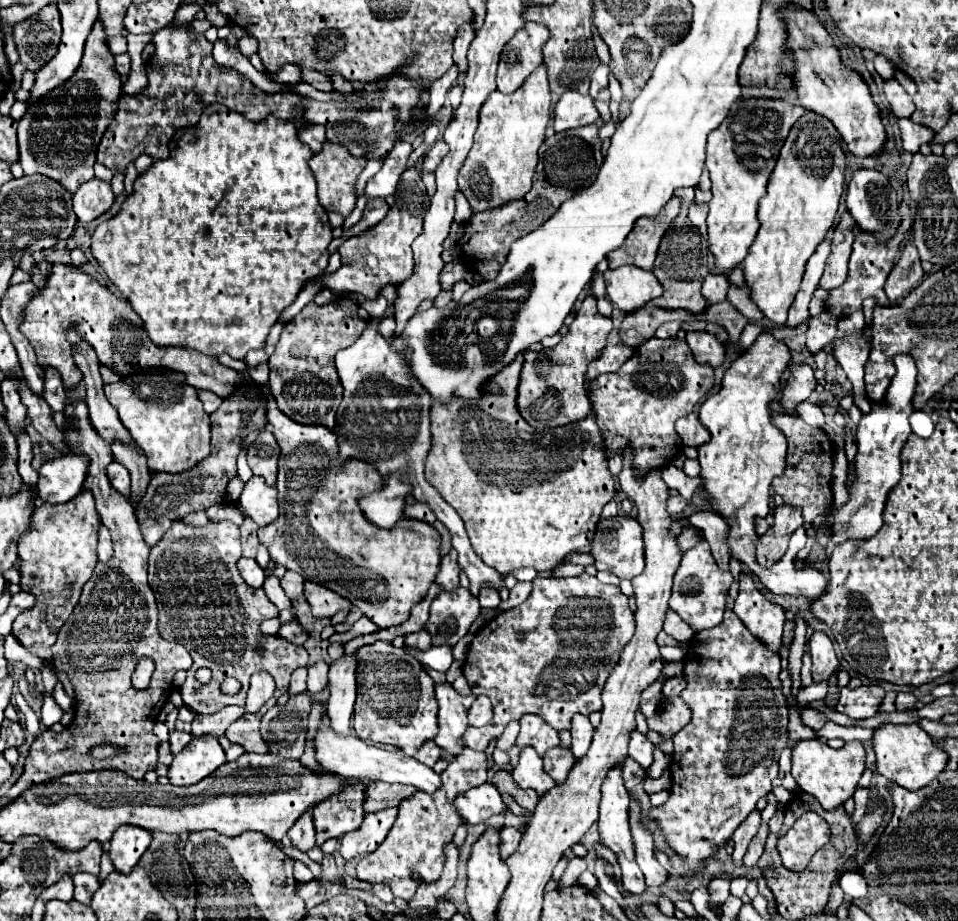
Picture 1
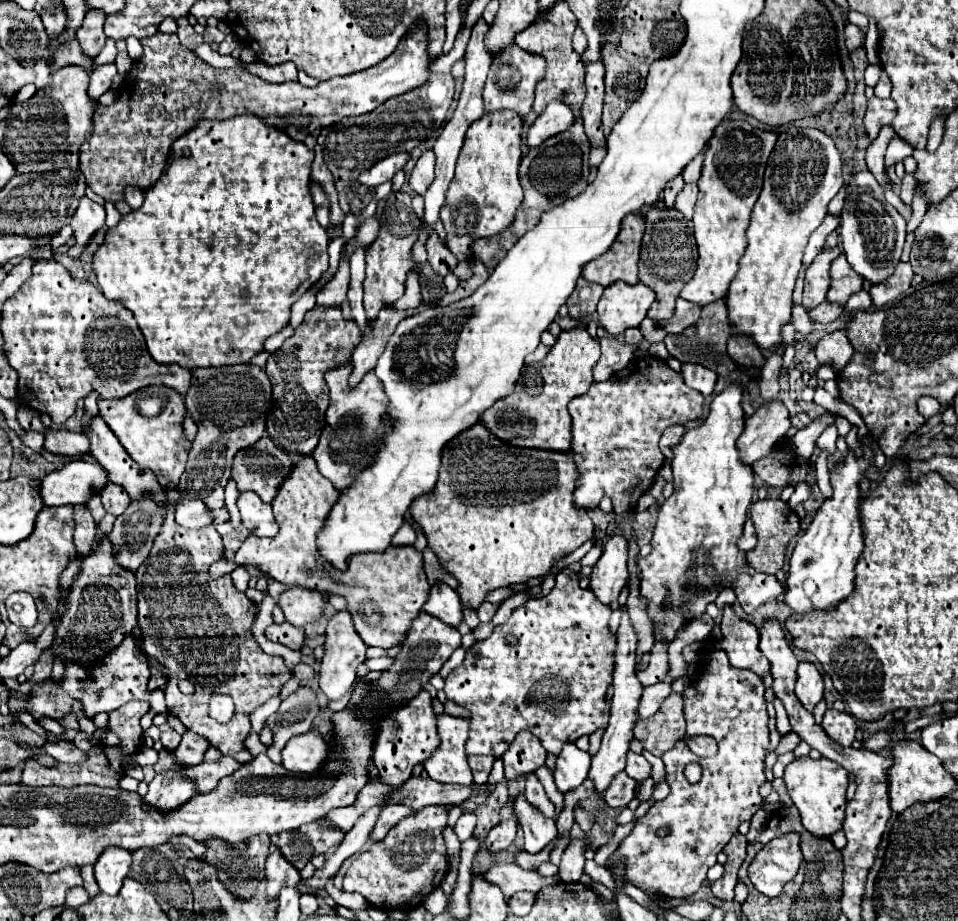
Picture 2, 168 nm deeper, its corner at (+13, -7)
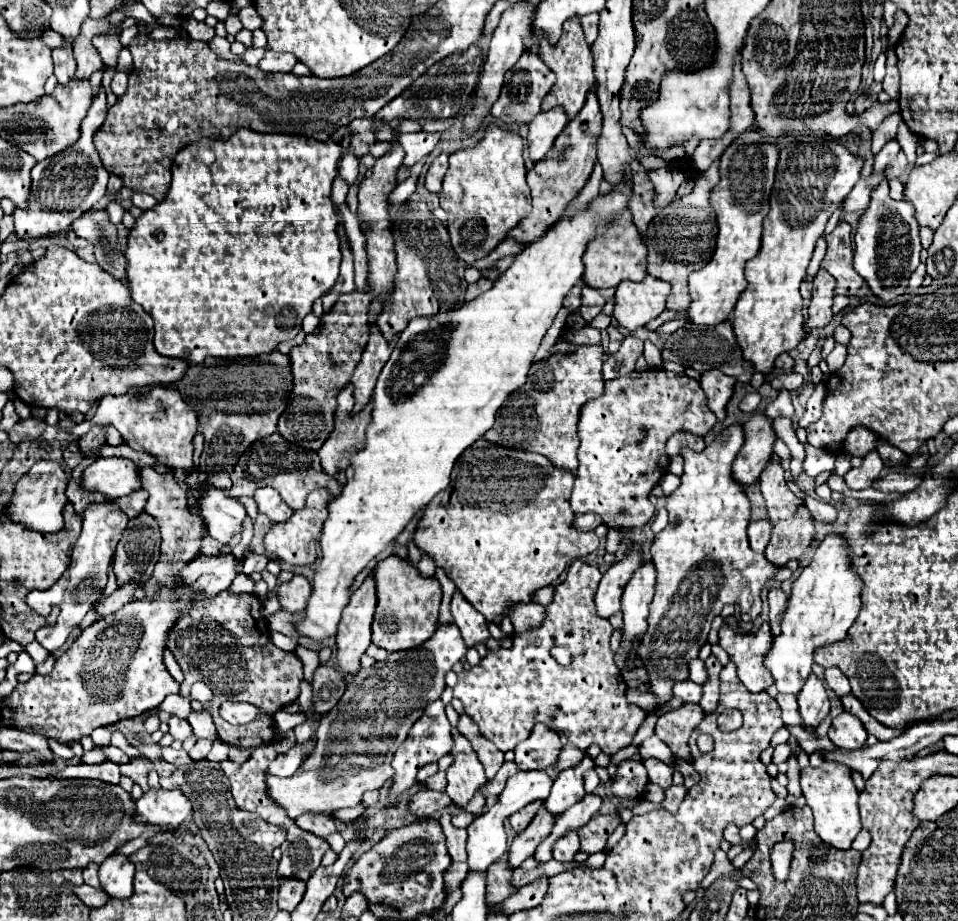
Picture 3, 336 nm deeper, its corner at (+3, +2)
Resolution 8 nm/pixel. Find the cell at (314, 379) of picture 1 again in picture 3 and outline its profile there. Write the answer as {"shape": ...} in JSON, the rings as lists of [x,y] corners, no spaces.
{"shape":[[[352,291],[340,295],[332,313],[324,315],[324,325],[320,331],[306,335],[304,343],[290,351],[294,389],[288,403],[288,411],[280,415],[278,433],[290,443],[308,441],[310,451],[318,451],[334,429],[336,395],[348,385],[354,367],[368,343],[368,309],[372,297],[368,293]]]}

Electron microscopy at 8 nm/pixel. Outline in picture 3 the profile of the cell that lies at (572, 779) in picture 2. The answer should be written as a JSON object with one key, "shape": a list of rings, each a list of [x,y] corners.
{"shape":[[[586,755],[580,765],[576,767],[570,767],[570,769],[564,769],[558,779],[554,781],[552,785],[552,791],[550,791],[550,797],[544,801],[544,807],[548,809],[548,813],[556,819],[560,817],[568,807],[572,807],[574,803],[582,801],[586,791],[584,791],[584,771],[592,769],[594,767],[594,761]]]}

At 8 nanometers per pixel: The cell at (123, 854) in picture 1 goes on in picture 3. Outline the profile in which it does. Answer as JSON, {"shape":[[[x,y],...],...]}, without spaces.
{"shape":[[[110,855],[98,871],[104,893],[112,899],[128,899],[132,895],[134,865],[124,855]]]}

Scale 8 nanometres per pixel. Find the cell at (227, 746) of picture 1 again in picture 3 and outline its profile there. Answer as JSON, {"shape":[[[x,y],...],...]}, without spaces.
{"shape":[[[192,711],[192,713],[188,715],[188,723],[192,725],[192,731],[194,731],[198,737],[208,737],[208,739],[212,739],[212,741],[218,739],[212,717],[210,717],[208,711]]]}

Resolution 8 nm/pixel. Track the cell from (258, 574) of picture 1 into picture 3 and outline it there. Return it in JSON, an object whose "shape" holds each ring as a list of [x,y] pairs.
{"shape":[[[248,551],[246,553],[246,559],[244,559],[244,573],[246,575],[250,575],[250,573],[254,573],[254,571],[264,571],[266,569],[266,563],[270,561],[270,557],[268,555],[260,555],[260,553],[256,553],[256,551]]]}

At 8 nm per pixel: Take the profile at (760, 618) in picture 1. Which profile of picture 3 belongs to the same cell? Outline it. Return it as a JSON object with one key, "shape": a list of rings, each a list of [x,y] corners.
{"shape":[[[762,623],[758,633],[740,635],[728,625],[722,625],[718,631],[720,647],[730,655],[730,661],[736,665],[738,677],[750,693],[766,691],[772,685],[768,671],[764,671],[764,651],[768,651],[768,643],[772,643],[770,625]]]}

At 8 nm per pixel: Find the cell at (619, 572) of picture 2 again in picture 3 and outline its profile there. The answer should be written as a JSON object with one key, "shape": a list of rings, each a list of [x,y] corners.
{"shape":[[[634,545],[632,551],[622,559],[620,563],[612,565],[604,575],[602,581],[594,593],[596,601],[596,613],[602,619],[610,619],[614,613],[620,611],[620,597],[624,591],[624,583],[628,583],[628,575],[636,571],[636,567],[642,563],[640,559],[640,547]]]}

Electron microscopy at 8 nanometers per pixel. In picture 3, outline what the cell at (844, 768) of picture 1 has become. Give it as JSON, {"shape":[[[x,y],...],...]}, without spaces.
{"shape":[[[822,763],[816,769],[806,767],[800,775],[800,785],[806,797],[806,805],[814,813],[814,831],[818,833],[818,837],[840,851],[848,851],[854,837],[862,829],[858,813],[858,791],[852,783],[850,769],[838,763]]]}

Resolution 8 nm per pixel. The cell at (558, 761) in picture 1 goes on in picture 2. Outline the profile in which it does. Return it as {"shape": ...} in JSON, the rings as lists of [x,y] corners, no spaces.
{"shape":[[[534,772],[526,774],[526,798],[530,800],[530,804],[542,808],[544,816],[556,816],[556,806],[554,802],[546,796],[544,792],[544,786],[540,784],[538,776]]]}

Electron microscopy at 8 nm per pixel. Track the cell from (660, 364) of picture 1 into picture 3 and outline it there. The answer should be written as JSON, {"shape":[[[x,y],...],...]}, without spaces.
{"shape":[[[648,369],[606,381],[604,395],[580,411],[580,465],[570,497],[572,511],[596,513],[610,529],[644,527],[656,513],[648,495],[666,475],[670,463],[664,451],[666,441],[678,431],[706,437],[714,423],[716,417],[706,405],[700,383],[686,375]]]}

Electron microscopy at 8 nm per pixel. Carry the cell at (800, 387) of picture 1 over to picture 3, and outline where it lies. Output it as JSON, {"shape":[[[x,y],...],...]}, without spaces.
{"shape":[[[754,413],[744,423],[744,445],[732,463],[732,477],[742,485],[756,483],[764,463],[772,457],[774,441],[776,433],[772,421],[762,413]]]}

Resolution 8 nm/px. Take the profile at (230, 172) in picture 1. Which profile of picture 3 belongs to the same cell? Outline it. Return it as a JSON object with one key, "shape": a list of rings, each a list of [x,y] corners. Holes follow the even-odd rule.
{"shape":[[[236,131],[228,141],[214,141],[202,139],[188,147],[184,147],[172,165],[172,185],[166,195],[166,201],[158,203],[154,209],[146,210],[142,217],[136,219],[136,227],[130,231],[128,237],[128,285],[132,299],[144,307],[154,319],[154,349],[172,359],[184,359],[188,363],[202,363],[206,357],[252,357],[270,353],[278,347],[278,343],[294,339],[298,333],[296,323],[304,321],[304,317],[312,311],[312,305],[318,297],[322,297],[338,279],[342,251],[340,251],[340,237],[338,237],[338,215],[336,205],[330,199],[332,181],[338,173],[338,161],[342,157],[342,147],[328,139],[326,143],[308,139],[302,135],[260,135],[256,131]],[[258,309],[264,313],[266,323],[254,323],[250,313]]]}

